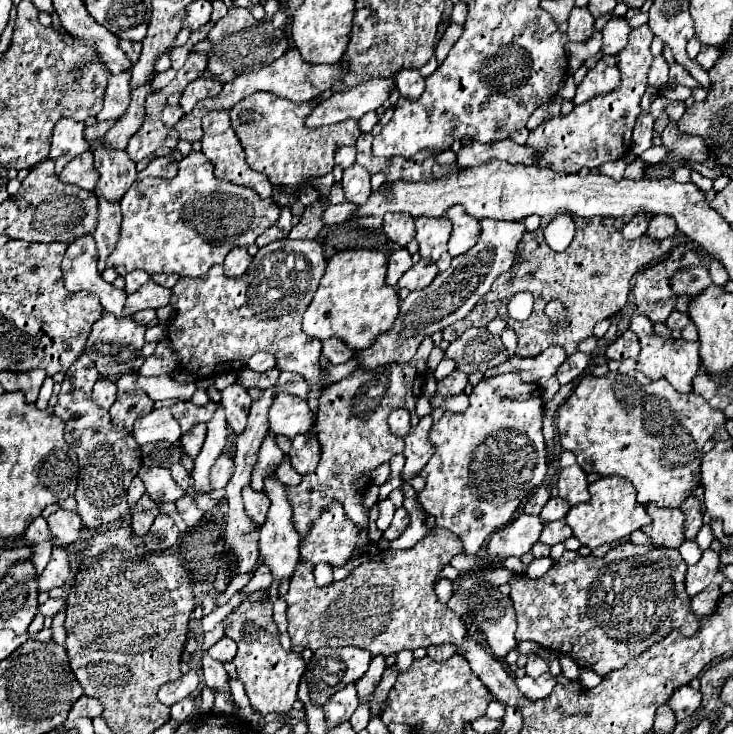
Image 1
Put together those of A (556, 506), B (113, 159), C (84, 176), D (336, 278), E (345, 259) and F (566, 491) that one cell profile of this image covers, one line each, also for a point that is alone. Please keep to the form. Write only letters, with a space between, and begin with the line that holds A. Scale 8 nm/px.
A
B
C
D E
F

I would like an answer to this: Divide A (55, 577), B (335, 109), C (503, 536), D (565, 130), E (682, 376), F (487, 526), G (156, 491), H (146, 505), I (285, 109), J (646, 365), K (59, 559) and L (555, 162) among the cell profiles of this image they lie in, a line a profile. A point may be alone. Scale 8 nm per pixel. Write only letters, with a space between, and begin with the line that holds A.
A K
B
C
D L
E J
F
G
H
I

